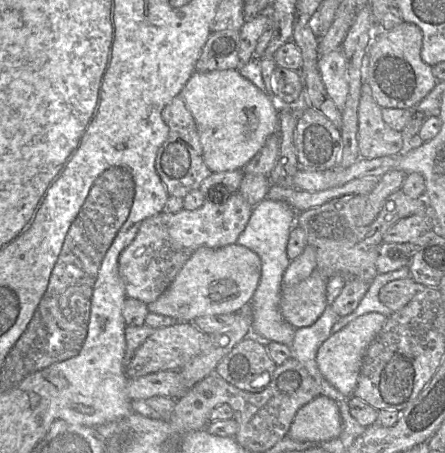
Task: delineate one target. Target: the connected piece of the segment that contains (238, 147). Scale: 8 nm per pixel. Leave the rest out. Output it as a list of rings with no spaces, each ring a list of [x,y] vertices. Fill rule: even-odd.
[[[238,69],[194,72],[184,85],[180,96],[195,120],[203,160],[212,173],[242,169],[263,147],[267,138],[279,129],[280,104],[244,78]]]

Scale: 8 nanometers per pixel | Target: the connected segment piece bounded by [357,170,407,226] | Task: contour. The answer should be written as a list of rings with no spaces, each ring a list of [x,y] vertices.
[[[391,170],[380,177],[372,192],[368,195],[366,206],[357,219],[358,226],[371,224],[379,214],[385,200],[394,192],[401,190],[407,174],[399,170]]]

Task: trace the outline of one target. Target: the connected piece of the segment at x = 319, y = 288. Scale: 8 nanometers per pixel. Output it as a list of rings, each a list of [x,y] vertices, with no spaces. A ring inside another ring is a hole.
[[[314,271],[305,280],[282,289],[279,309],[295,329],[313,325],[327,305],[328,278]]]

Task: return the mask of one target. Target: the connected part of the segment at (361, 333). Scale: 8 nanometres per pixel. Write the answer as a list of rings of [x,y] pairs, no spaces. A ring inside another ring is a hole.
[[[377,312],[364,314],[330,337],[319,347],[316,362],[324,378],[346,397],[352,396],[360,374],[364,354],[381,331],[387,317]]]

